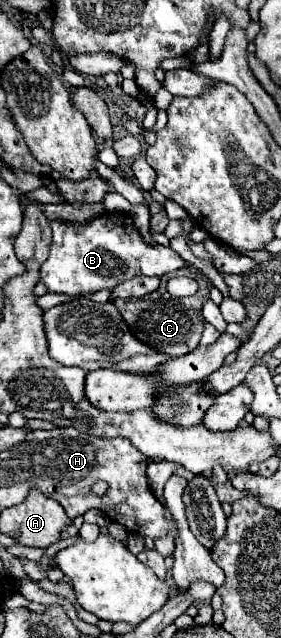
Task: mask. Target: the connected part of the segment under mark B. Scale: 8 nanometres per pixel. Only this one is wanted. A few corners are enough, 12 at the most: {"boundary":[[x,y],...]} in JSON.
{"boundary":[[127,213],[51,221],[49,293],[97,293],[183,267]]}

